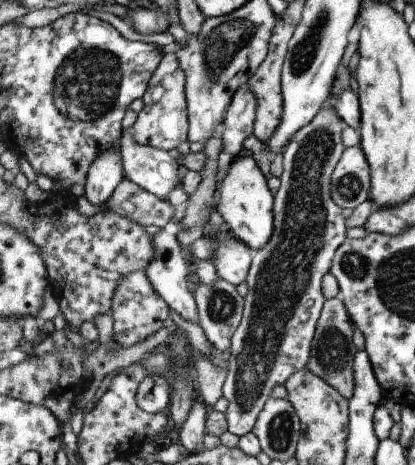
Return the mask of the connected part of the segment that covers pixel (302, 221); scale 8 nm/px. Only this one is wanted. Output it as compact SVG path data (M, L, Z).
M325 106L308 126L301 128L283 153L284 172L276 193L276 231L268 245L253 252L244 316L232 337L224 385L224 398L228 401L228 431L240 438L256 429L257 420L274 390L284 386L297 372L307 369L312 357L312 346L326 302L321 282L323 276L332 270L337 250L348 240L347 219L343 216L343 208L334 202L332 190L332 176L346 150L344 132L347 127L335 107Z

